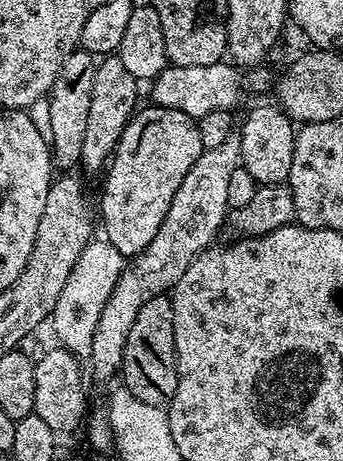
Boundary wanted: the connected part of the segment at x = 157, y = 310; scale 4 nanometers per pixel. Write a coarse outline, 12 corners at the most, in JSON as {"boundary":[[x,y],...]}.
{"boundary":[[150,297],[126,337],[123,386],[163,408],[178,389],[174,305]]}

